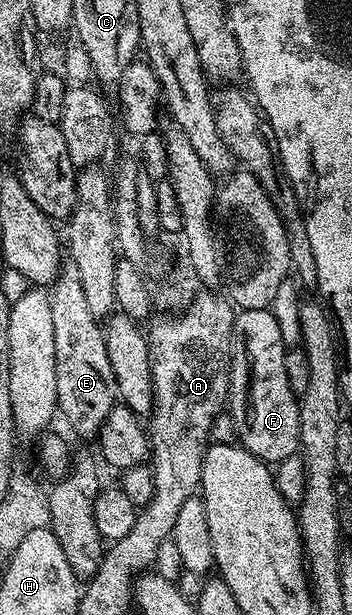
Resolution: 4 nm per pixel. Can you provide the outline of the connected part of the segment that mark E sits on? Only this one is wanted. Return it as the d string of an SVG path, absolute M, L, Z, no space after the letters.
M71 265L62 266L61 274L51 285L51 321L55 325L55 385L60 414L65 414L65 419L73 426L75 434L96 436L105 424L107 413L111 413L115 406L113 370L107 357L105 337L99 326L98 316L91 313L83 298L83 285L79 285L79 269Z

